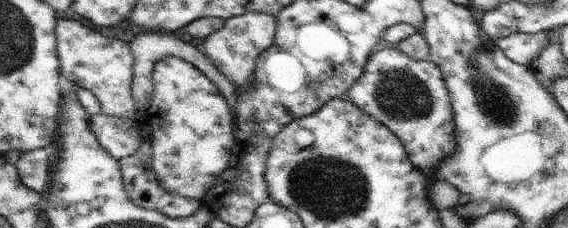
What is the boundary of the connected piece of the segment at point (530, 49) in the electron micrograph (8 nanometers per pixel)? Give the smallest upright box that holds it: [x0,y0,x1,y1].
[495,31,548,66]

